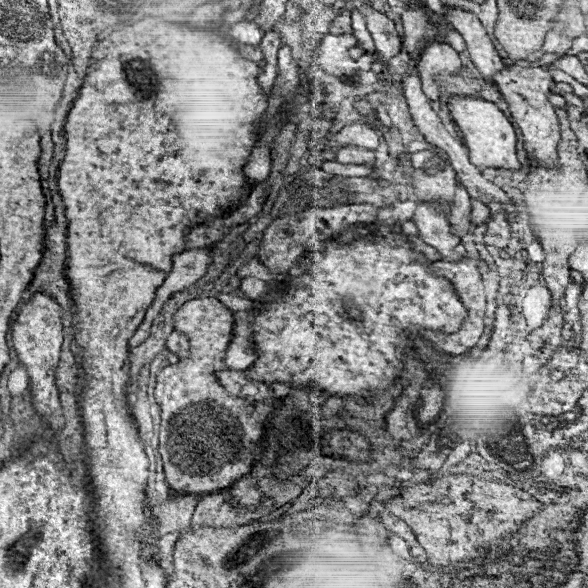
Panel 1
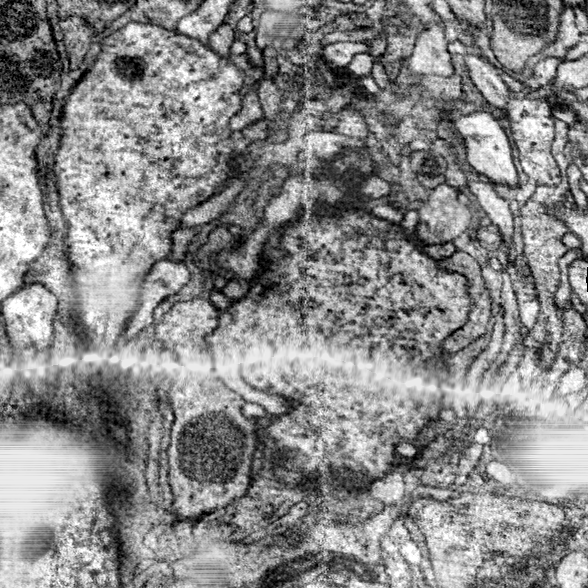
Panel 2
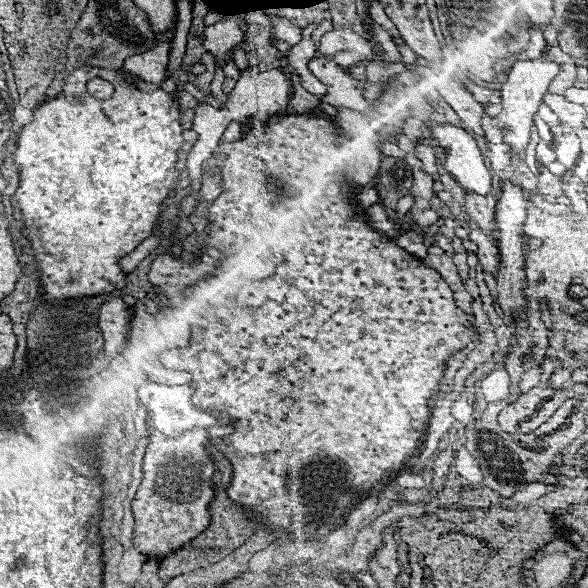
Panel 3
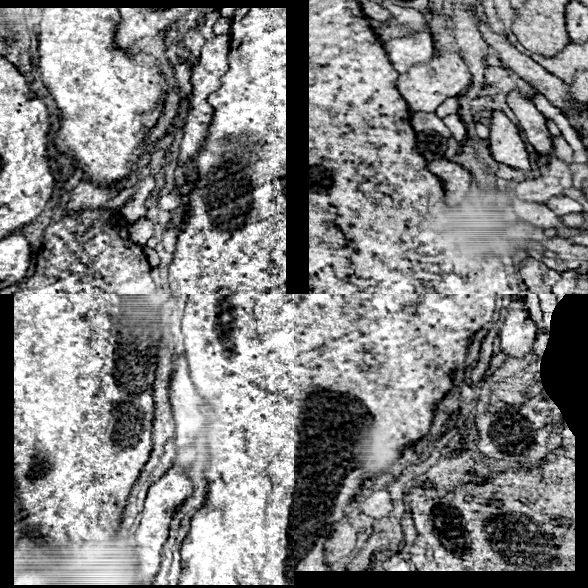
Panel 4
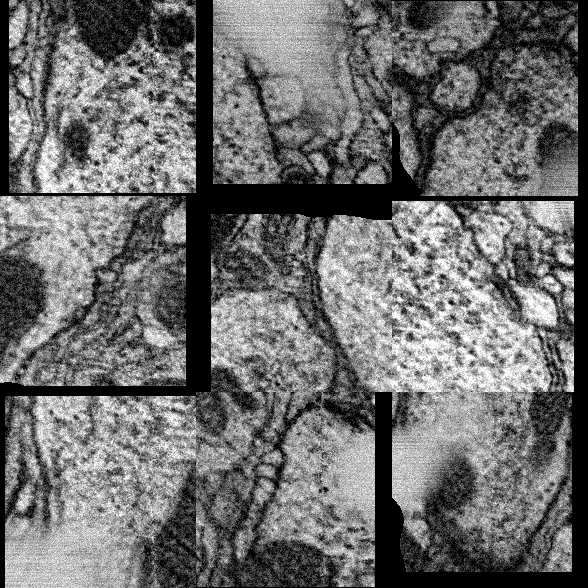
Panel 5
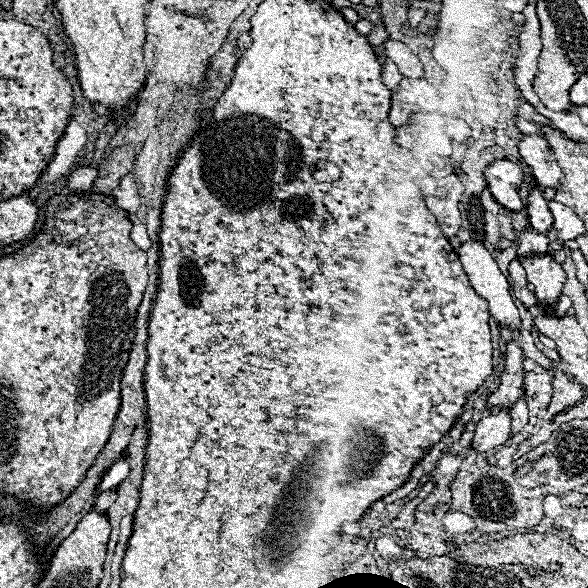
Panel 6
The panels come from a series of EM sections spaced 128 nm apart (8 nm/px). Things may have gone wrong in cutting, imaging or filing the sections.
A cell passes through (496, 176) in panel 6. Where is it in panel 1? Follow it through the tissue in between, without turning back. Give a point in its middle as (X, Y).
(490, 137)

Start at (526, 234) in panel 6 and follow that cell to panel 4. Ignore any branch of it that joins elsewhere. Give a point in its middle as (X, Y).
(559, 179)

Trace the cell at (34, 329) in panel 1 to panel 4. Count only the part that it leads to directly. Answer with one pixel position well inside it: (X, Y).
(10, 260)

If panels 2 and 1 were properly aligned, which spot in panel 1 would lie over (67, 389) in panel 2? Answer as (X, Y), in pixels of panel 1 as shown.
(58, 390)

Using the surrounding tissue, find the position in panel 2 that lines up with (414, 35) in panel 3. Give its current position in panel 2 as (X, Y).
(468, 23)

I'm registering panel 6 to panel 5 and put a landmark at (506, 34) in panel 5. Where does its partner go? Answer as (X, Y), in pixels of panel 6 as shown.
(61, 181)

